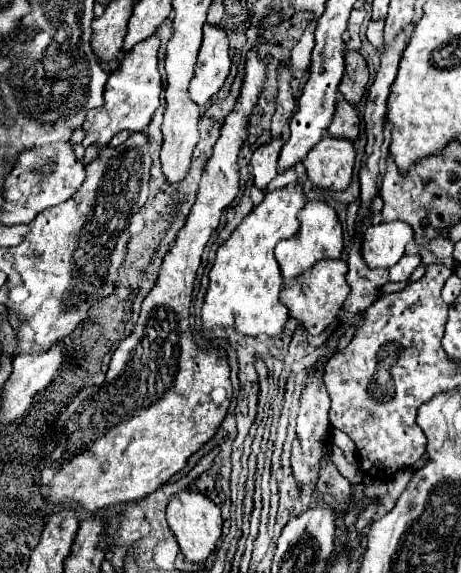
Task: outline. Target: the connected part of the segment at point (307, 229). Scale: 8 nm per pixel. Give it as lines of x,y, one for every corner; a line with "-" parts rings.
308,201
300,213
300,231
296,233
296,237
280,241
276,245
276,261
280,265
284,281
296,281
304,271
308,271
320,259
340,257
342,249
344,249
344,233
336,217
336,211
326,203

